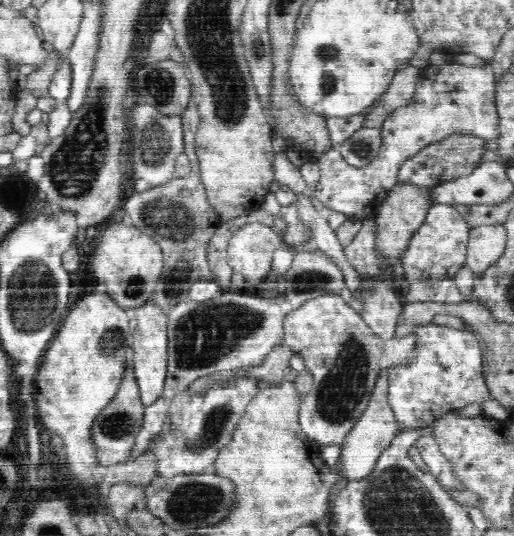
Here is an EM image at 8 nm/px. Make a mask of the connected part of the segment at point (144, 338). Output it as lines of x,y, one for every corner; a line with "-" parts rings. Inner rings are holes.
149,299
145,305
135,308
135,319
137,319
137,329
131,331
129,335
133,338
131,347
135,353
132,368
139,386
141,402
147,407
155,403
164,390
168,367
168,334
166,333
168,316
163,308

